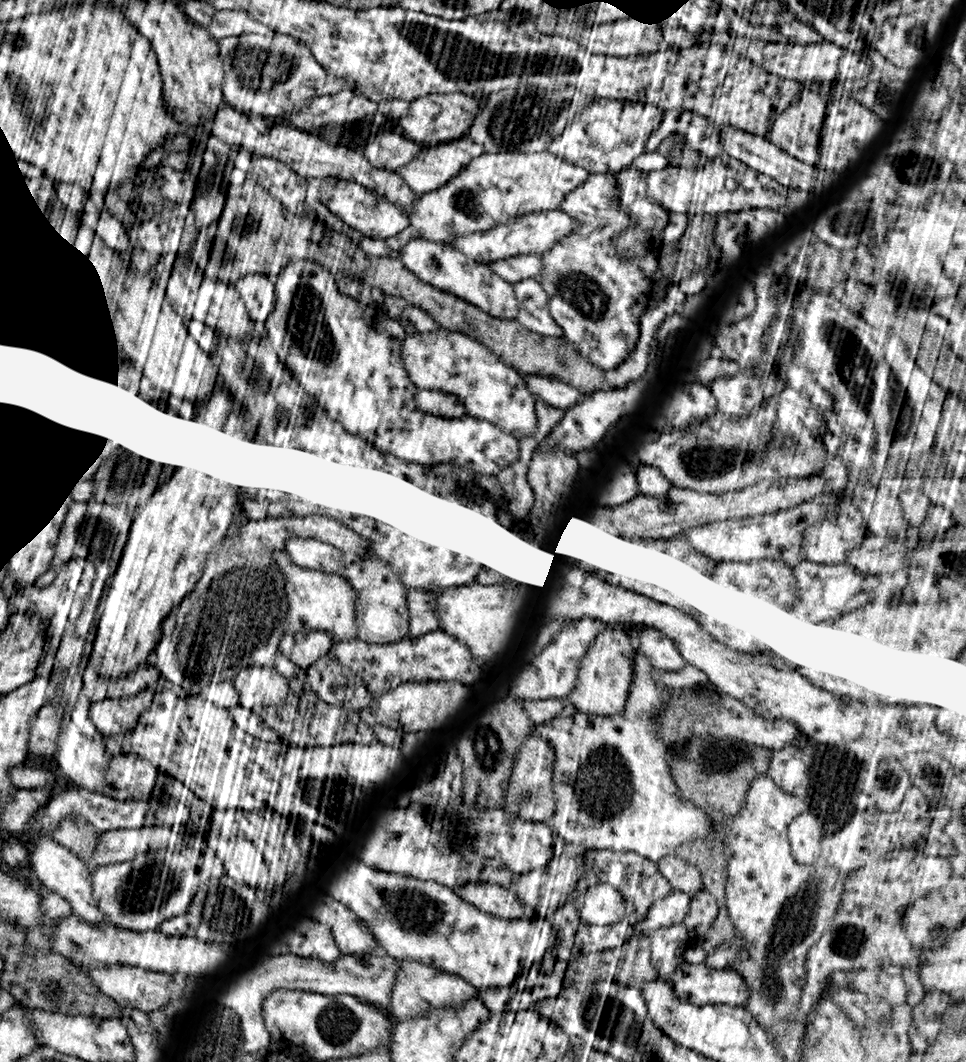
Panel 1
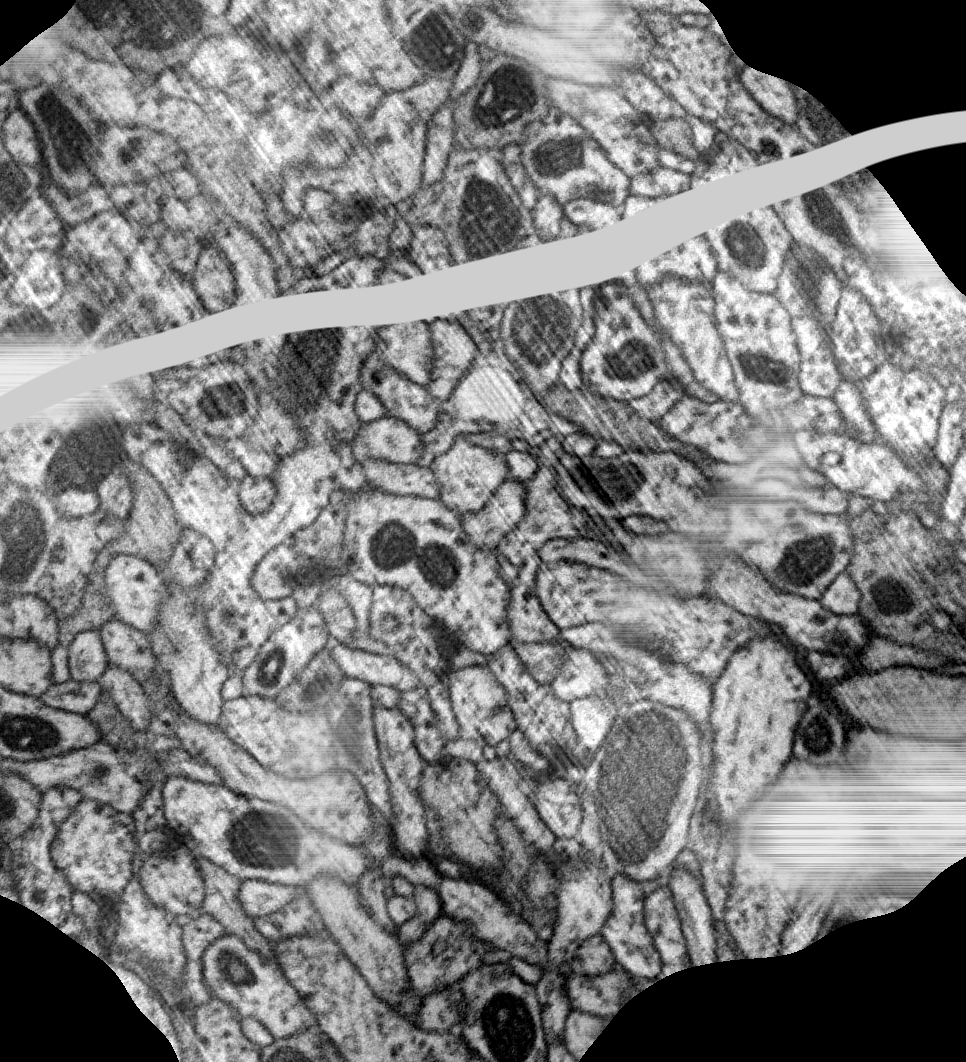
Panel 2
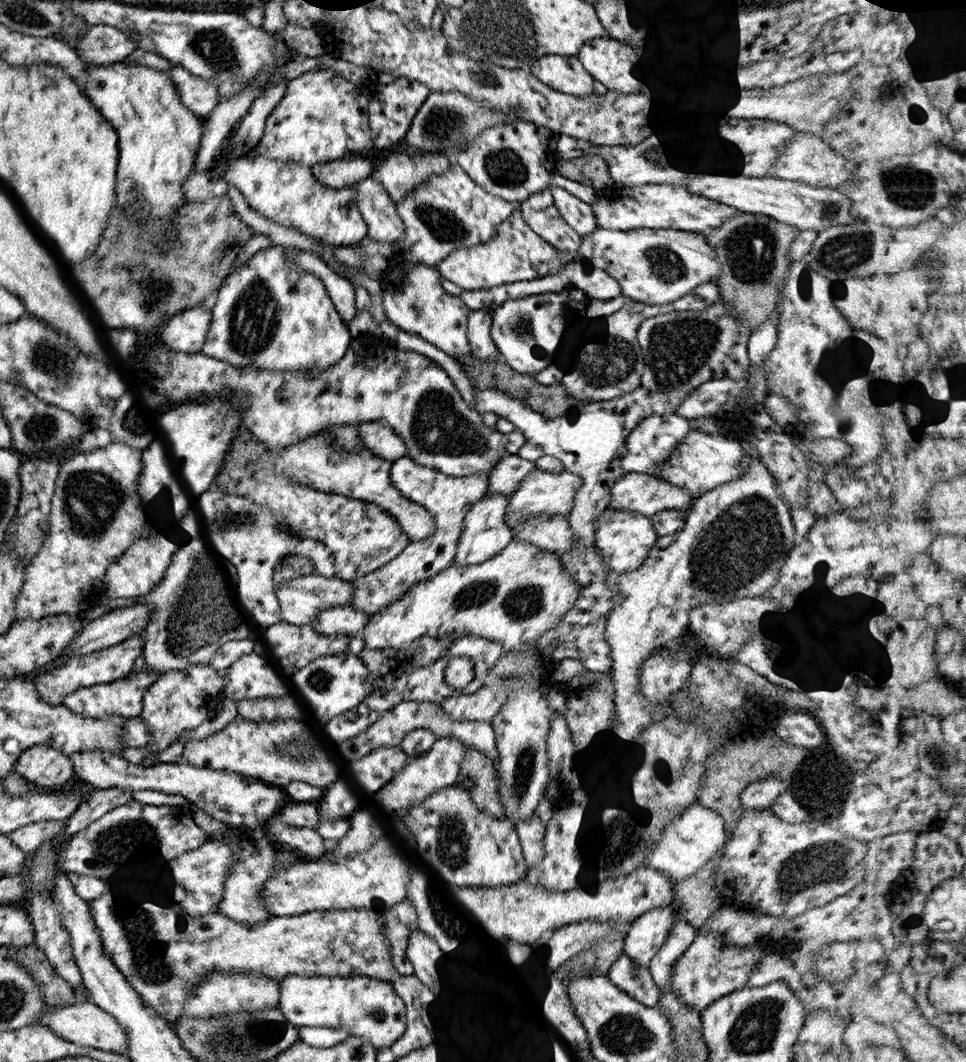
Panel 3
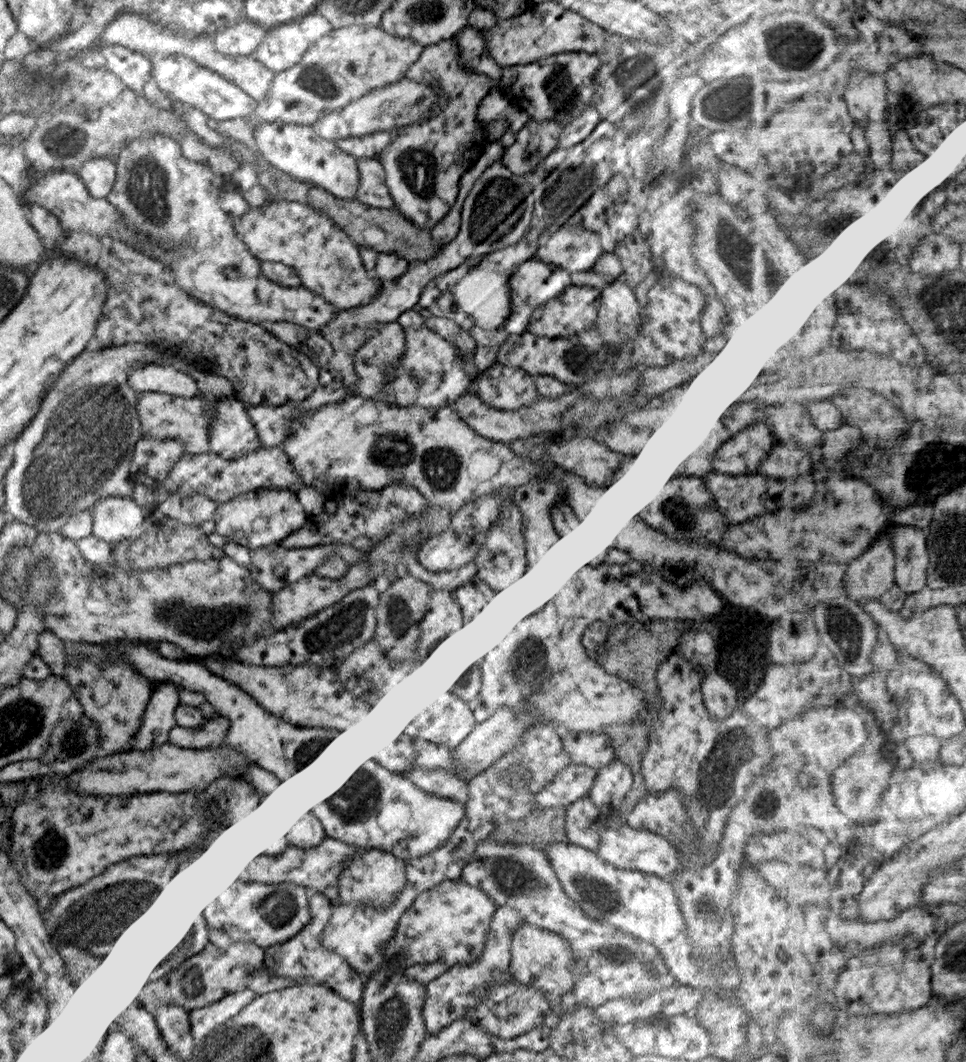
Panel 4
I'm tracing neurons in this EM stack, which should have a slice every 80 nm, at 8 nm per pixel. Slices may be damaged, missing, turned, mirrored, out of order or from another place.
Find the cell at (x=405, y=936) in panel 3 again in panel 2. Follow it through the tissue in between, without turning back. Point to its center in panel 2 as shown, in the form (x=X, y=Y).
(x=300, y=915)

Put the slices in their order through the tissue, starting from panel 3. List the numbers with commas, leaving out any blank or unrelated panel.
3, 2, 4, 1

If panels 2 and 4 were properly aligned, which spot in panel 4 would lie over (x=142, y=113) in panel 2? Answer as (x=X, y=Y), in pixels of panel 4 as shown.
(x=905, y=396)

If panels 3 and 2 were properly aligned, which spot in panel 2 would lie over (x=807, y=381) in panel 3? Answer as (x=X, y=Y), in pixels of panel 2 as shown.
(x=378, y=172)

